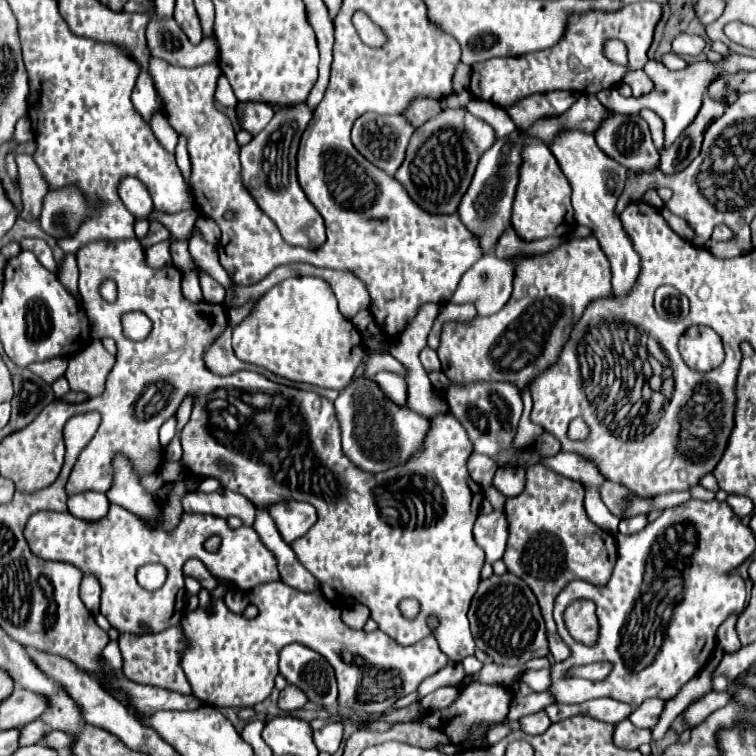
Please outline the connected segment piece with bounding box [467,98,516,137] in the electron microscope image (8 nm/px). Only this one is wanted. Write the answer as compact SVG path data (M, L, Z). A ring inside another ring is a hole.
M473 98L468 104L467 110L475 117L490 123L496 131L496 137L506 137L516 128L507 112L493 103Z

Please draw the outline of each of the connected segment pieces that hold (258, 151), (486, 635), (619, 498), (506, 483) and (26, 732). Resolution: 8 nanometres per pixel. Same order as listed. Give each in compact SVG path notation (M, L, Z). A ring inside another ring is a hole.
M296 105L294 109L278 111L264 130L248 145L240 147L240 175L248 193L254 197L258 207L276 223L288 245L318 249L326 241L324 219L320 217L316 207L306 199L296 177L296 153L300 137L310 119L312 111L306 105Z
M512 573L482 579L468 611L472 633L476 637L476 647L498 665L516 665L532 657L548 655L544 621L540 617L542 613L532 589Z
M604 481L600 485L600 499L604 499L604 505L610 509L610 513L614 513L620 519L624 519L624 517L640 515L640 513L650 513L652 507L658 507L658 509L676 507L680 503L686 503L690 499L690 493L688 491L682 491L682 493L658 495L654 499L640 499L634 493L630 493L626 487L622 487L618 483ZM666 497L670 501L666 501Z
M504 467L494 475L494 487L506 497L514 497L524 489L526 471L522 467Z
M36 719L36 721L32 721L30 725L26 725L26 727L22 729L20 745L36 745L36 743L40 743L44 737L46 737L46 723L44 723L42 719Z

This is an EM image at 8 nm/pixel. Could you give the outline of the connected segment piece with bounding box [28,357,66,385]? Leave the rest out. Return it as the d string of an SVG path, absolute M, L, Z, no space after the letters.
M56 357L56 359L50 359L50 361L40 361L40 363L32 363L28 367L32 373L40 375L40 379L48 381L50 385L60 379L66 371L66 359L64 357Z

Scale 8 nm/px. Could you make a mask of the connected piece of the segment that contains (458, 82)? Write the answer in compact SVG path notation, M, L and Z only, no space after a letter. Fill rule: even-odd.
M460 61L458 67L456 67L456 75L454 75L454 91L456 93L466 91L468 83L470 83L470 67Z

